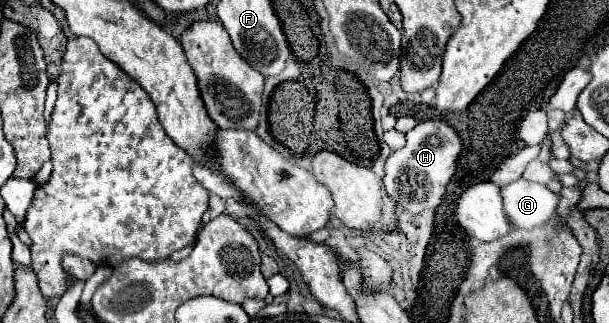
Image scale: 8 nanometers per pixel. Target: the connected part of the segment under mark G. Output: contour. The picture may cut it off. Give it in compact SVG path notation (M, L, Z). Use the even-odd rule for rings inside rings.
M524 178L502 188L504 212L514 228L536 228L542 226L556 210L560 196L552 194L546 186L528 182Z

